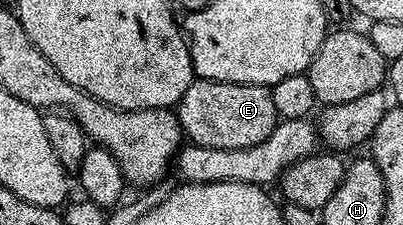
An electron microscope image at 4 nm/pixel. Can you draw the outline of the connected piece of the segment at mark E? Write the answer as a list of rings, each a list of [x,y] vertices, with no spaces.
[[[192,81],[189,91],[181,98],[177,106],[179,126],[183,129],[184,138],[192,145],[205,148],[247,148],[269,138],[280,120],[277,107],[273,107],[273,95],[266,85],[242,85],[224,81]]]

